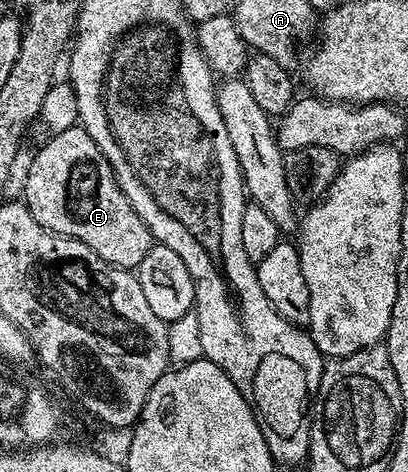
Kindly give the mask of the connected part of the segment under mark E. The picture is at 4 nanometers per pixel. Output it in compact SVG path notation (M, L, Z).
M81 125L68 128L45 140L47 142L39 148L38 155L31 160L30 167L26 170L24 201L32 216L36 216L36 220L40 220L40 224L44 224L44 228L52 232L80 240L80 244L88 244L88 248L92 248L92 252L96 252L100 260L133 271L144 260L152 245L150 229L144 224L144 220L140 220L140 216L136 216L132 204L128 204L128 196L124 196L104 152L96 148L96 140L92 140L92 136L88 136Z

